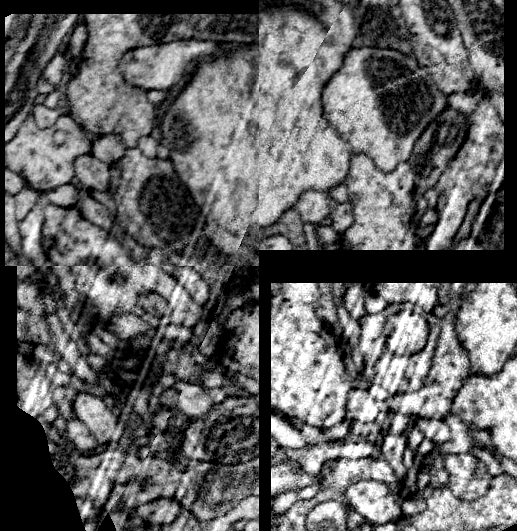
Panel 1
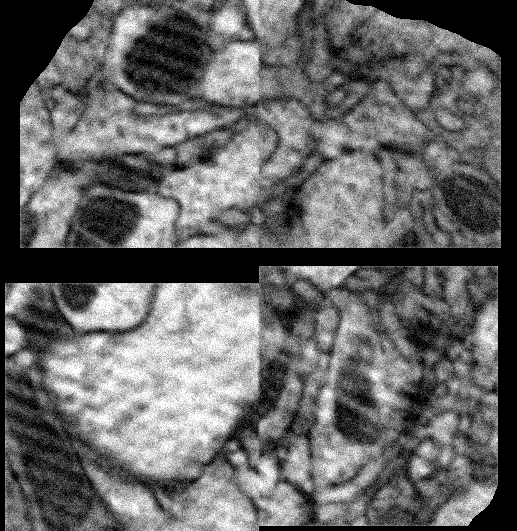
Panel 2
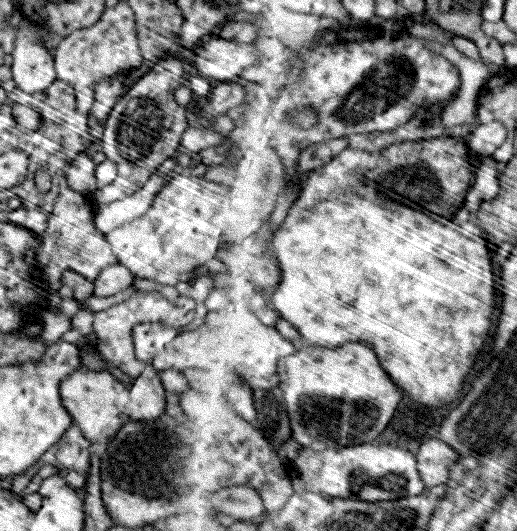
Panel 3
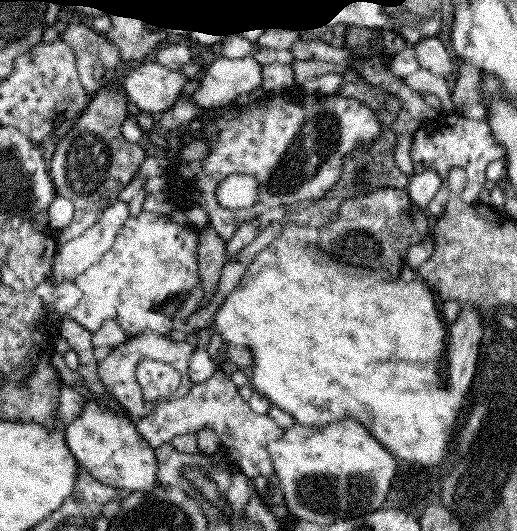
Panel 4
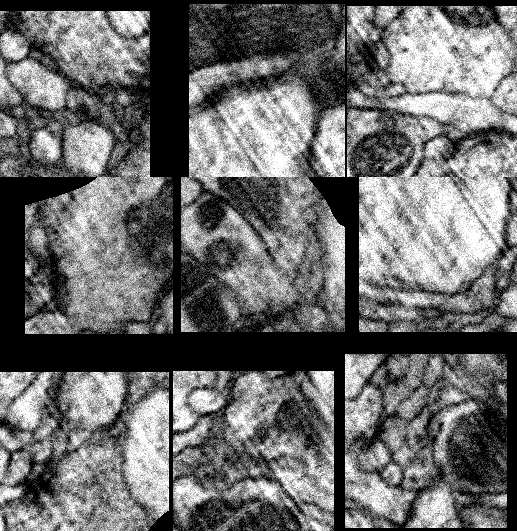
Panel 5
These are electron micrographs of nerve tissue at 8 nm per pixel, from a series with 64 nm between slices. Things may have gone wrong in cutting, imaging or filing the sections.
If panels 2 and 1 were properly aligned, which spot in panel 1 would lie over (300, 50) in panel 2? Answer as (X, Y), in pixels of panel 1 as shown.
(458, 420)

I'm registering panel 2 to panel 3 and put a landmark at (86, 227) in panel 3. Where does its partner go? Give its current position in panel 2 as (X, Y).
(387, 139)

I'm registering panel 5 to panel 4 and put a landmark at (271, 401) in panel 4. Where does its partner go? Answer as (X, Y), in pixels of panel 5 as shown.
(507, 225)

